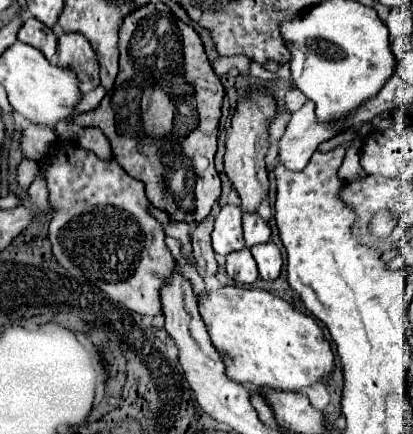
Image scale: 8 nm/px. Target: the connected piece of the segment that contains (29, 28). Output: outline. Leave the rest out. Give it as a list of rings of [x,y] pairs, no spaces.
[[[28,17],[24,21],[24,25],[20,27],[18,41],[36,47],[38,51],[44,53],[46,59],[50,59],[56,53],[56,47],[58,47],[58,39],[52,33],[52,29],[46,27],[42,21],[36,21],[34,17]]]

